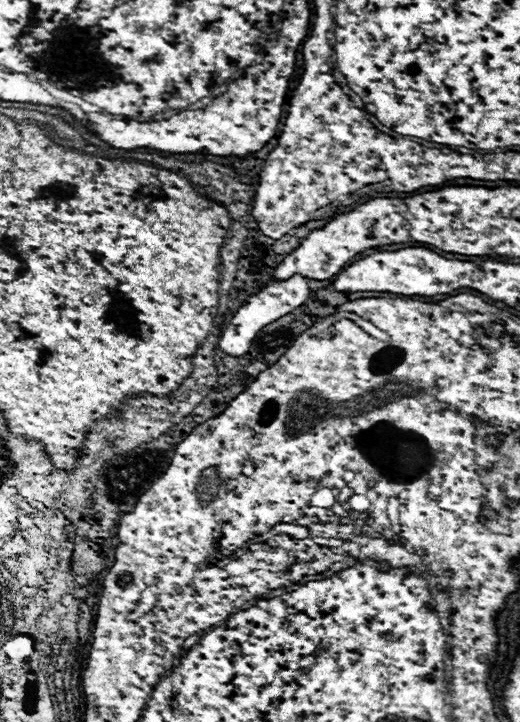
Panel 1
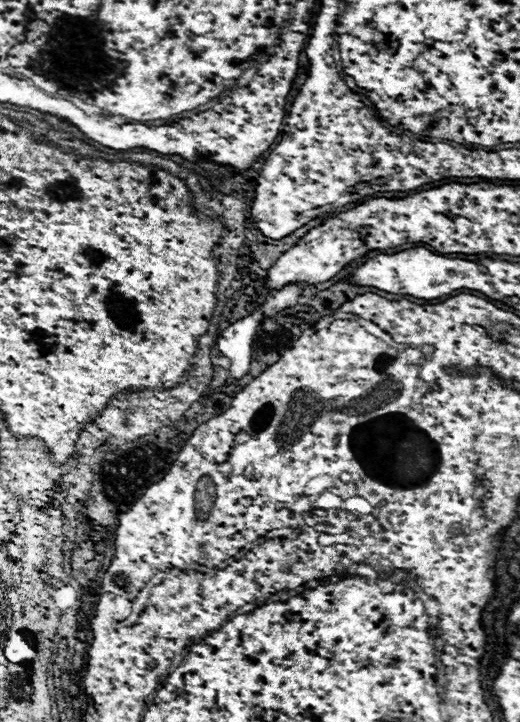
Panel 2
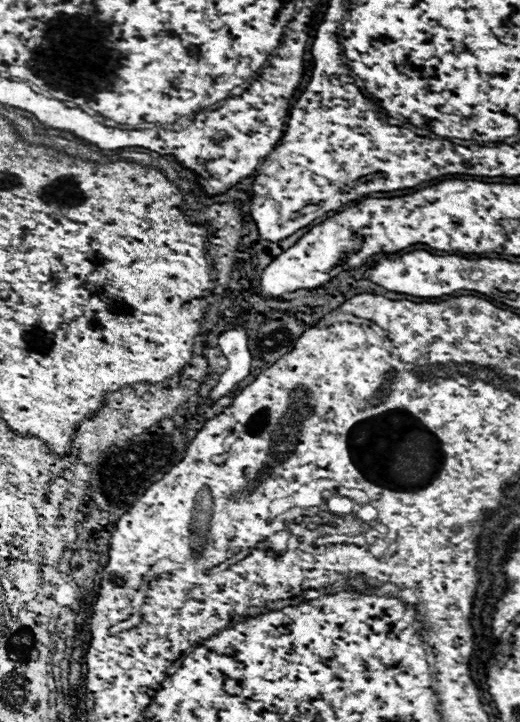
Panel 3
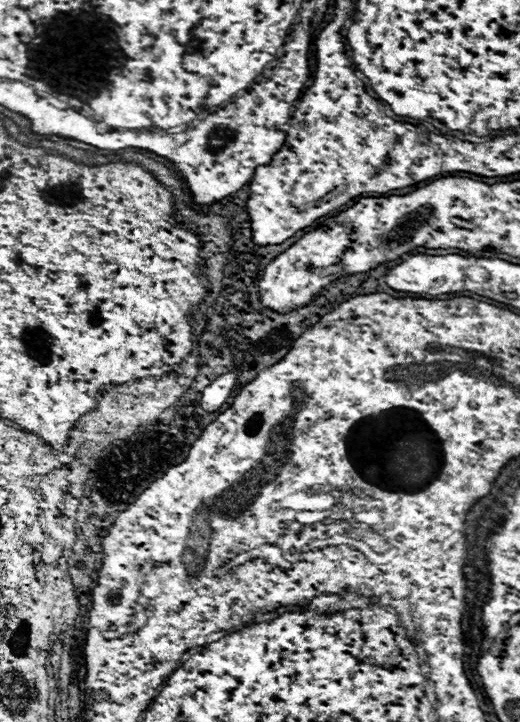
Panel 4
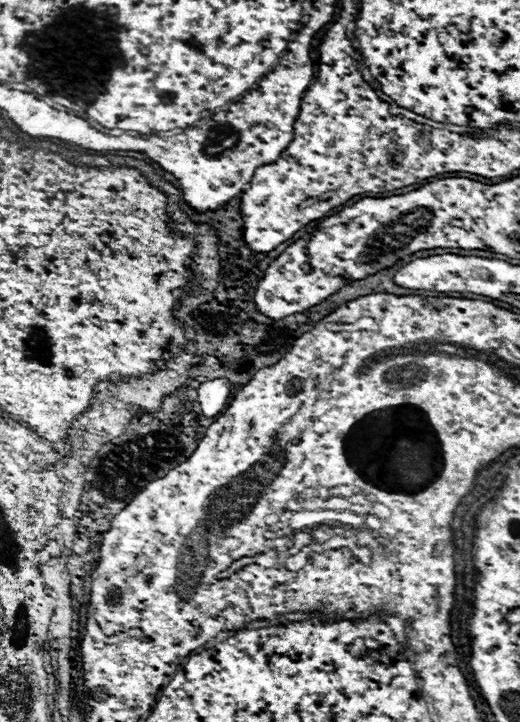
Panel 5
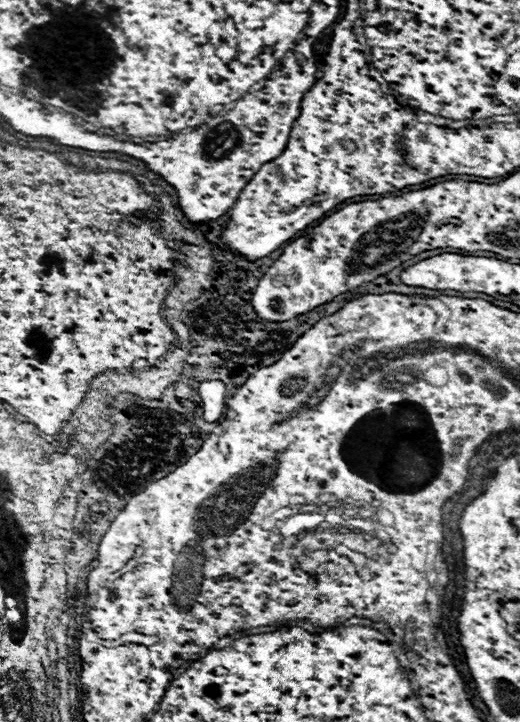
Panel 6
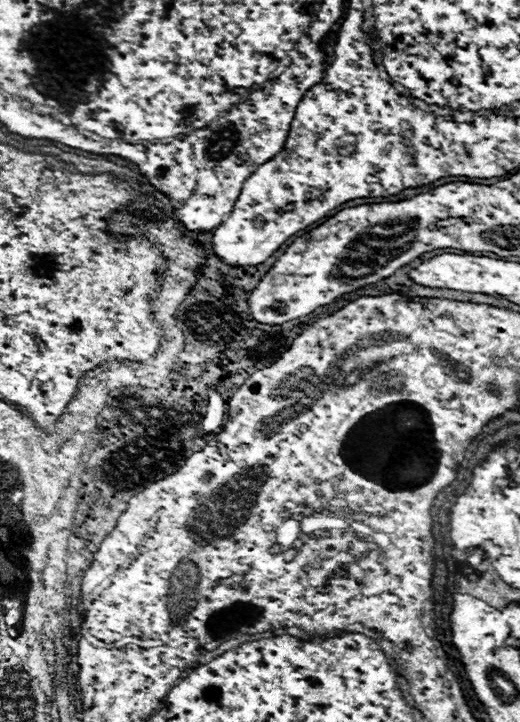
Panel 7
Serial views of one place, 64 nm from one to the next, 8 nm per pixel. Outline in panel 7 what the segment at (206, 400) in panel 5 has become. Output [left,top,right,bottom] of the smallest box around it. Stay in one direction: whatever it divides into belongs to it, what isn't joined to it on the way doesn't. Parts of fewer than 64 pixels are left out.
[202,392,226,434]

